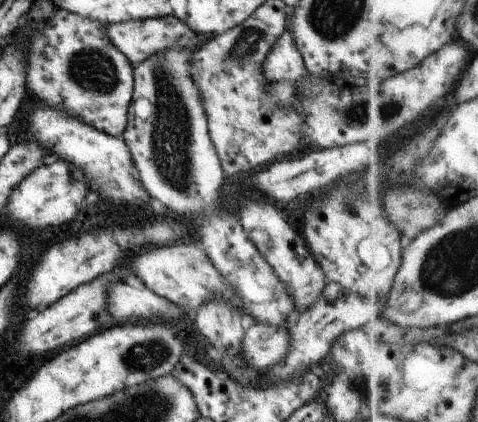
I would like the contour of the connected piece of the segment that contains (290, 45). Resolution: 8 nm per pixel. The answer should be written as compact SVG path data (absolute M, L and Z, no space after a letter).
M285 30L265 58L263 76L273 83L296 83L311 76L289 30Z

